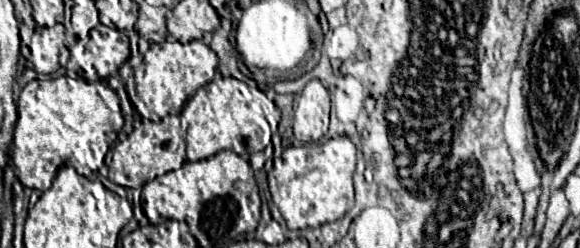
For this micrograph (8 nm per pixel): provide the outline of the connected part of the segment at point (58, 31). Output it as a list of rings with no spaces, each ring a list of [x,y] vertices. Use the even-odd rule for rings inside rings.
[[[57,23],[53,27],[37,27],[29,45],[31,62],[37,73],[49,75],[65,67],[69,49],[64,45],[65,27]]]

